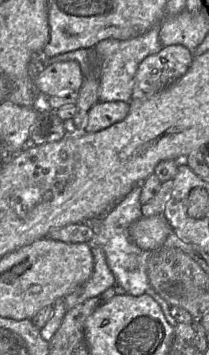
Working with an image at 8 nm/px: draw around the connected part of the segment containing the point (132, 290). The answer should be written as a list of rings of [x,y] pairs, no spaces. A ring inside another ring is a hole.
[[[137,183],[120,202],[99,219],[95,224],[94,240],[103,248],[109,265],[114,271],[117,283],[131,295],[147,293],[152,296],[161,306],[167,321],[174,325],[177,321],[170,312],[170,304],[155,291],[148,279],[147,263],[152,251],[139,248],[129,237],[129,226],[143,216],[140,202],[143,183]]]

